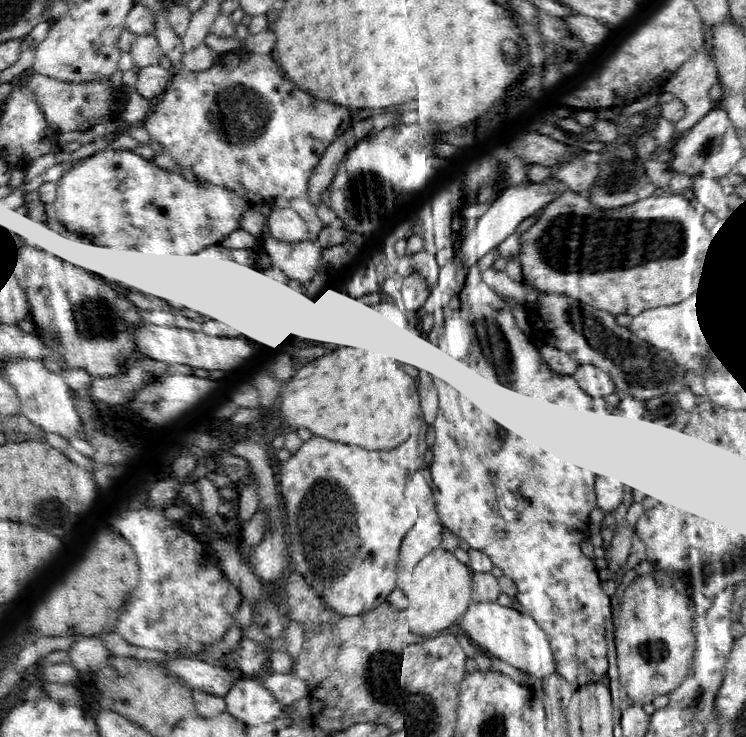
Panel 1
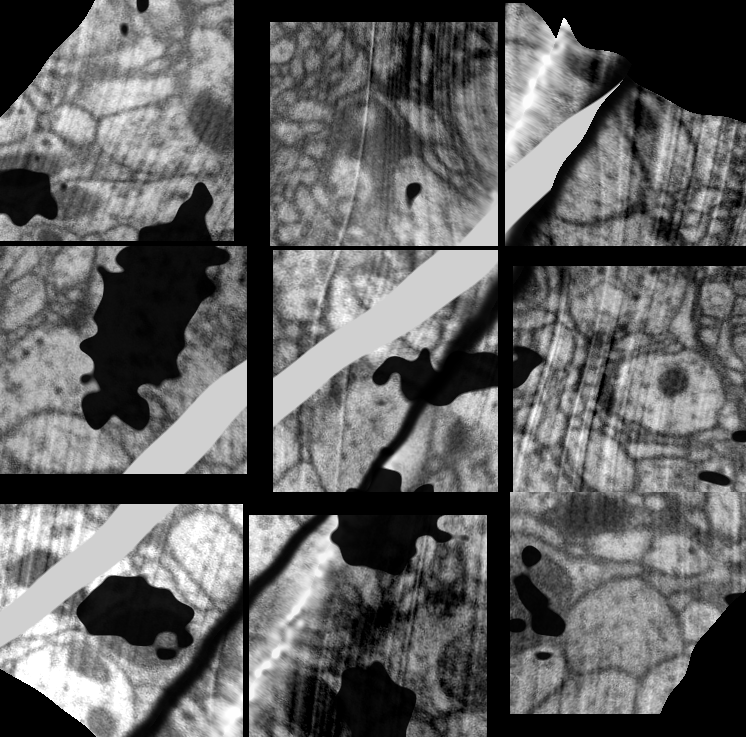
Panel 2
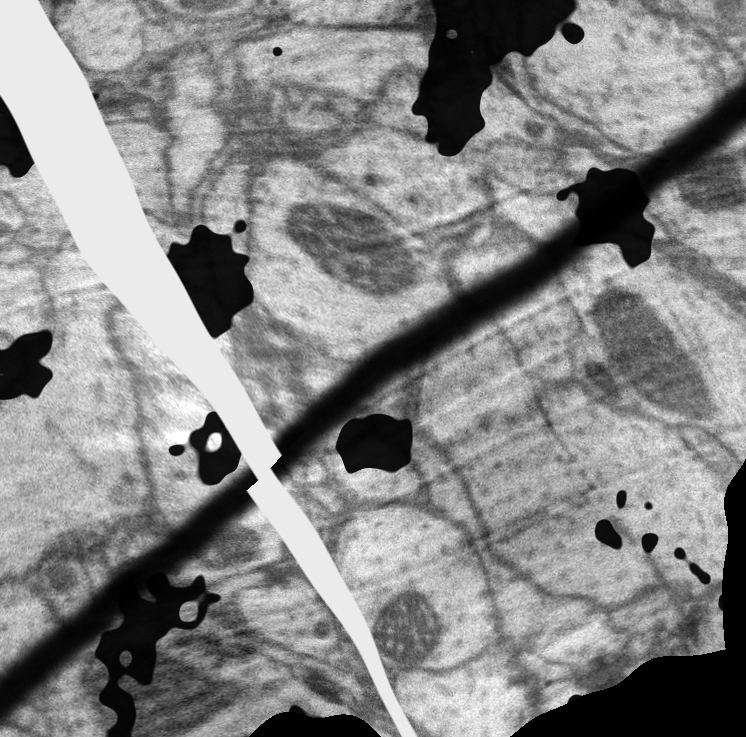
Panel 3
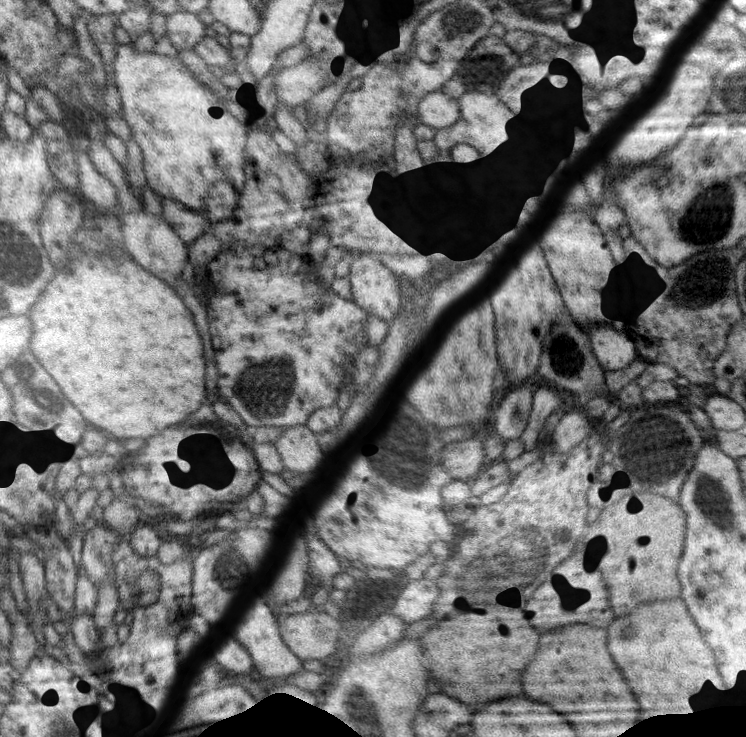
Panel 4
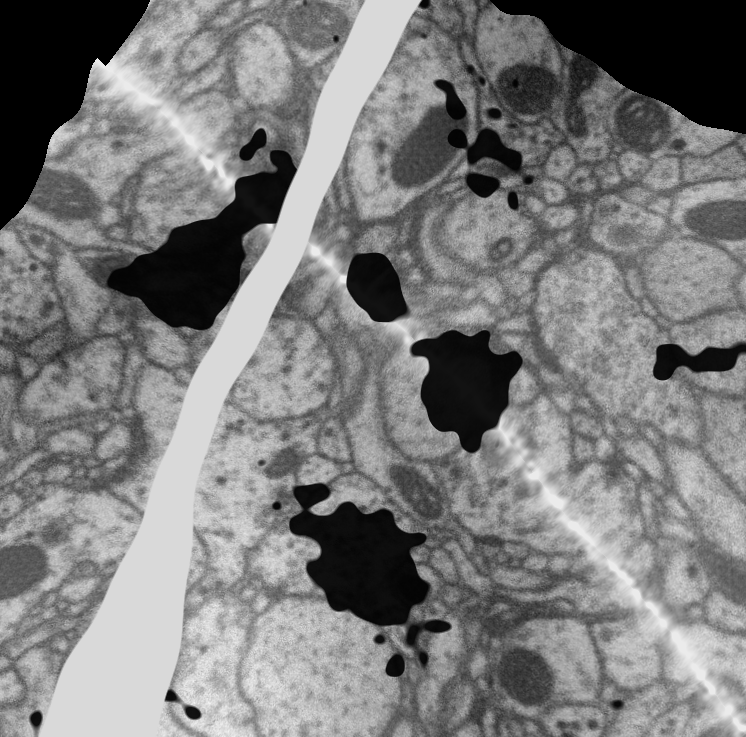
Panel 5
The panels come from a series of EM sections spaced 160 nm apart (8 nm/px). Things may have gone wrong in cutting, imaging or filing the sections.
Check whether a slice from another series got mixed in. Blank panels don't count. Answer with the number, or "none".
3

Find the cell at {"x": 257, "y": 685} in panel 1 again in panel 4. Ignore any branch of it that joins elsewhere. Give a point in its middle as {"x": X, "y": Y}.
{"x": 723, "y": 413}

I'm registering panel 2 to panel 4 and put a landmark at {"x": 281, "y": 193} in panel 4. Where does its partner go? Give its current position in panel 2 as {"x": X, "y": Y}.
{"x": 342, "y": 189}

